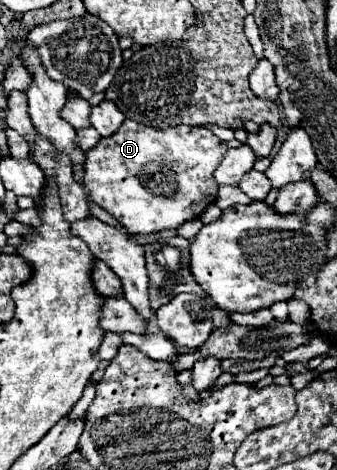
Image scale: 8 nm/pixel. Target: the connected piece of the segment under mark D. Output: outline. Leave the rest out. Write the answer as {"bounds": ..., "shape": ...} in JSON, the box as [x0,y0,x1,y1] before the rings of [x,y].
{"bounds":[84,119,226,235],"shape":[[[126,119],[126,121],[120,125],[120,129],[118,129],[112,137],[100,139],[94,149],[86,151],[84,187],[90,191],[92,201],[98,203],[102,209],[106,209],[130,235],[150,235],[150,233],[158,233],[158,231],[164,231],[164,229],[178,229],[182,223],[200,217],[208,205],[216,203],[216,197],[218,197],[218,183],[216,183],[216,179],[214,179],[214,171],[216,171],[216,167],[220,165],[224,153],[226,153],[226,149],[220,145],[220,139],[218,139],[214,133],[210,133],[206,127],[190,127],[190,125],[186,127],[186,125],[180,125],[180,127],[168,127],[168,129],[152,129],[152,127],[148,127],[148,125],[142,125],[142,123],[136,123],[136,121]]]}

